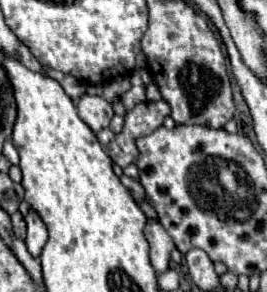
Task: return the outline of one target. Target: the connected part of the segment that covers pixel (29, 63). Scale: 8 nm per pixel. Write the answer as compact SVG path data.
M21 42L19 43L18 53L20 55L21 62L25 66L27 66L27 68L35 72L41 72L43 74L40 62L31 54L30 50Z

